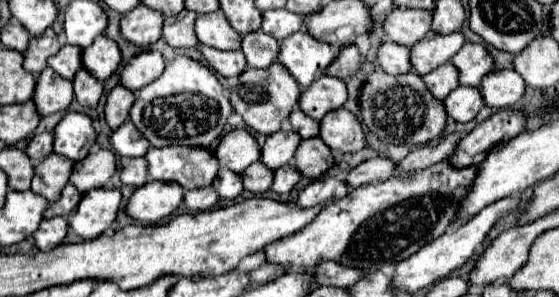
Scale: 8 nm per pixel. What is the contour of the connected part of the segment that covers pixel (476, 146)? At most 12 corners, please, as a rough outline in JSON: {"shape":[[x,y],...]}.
{"shape":[[501,109],[467,133],[447,161],[477,167],[523,131],[521,111]]}

